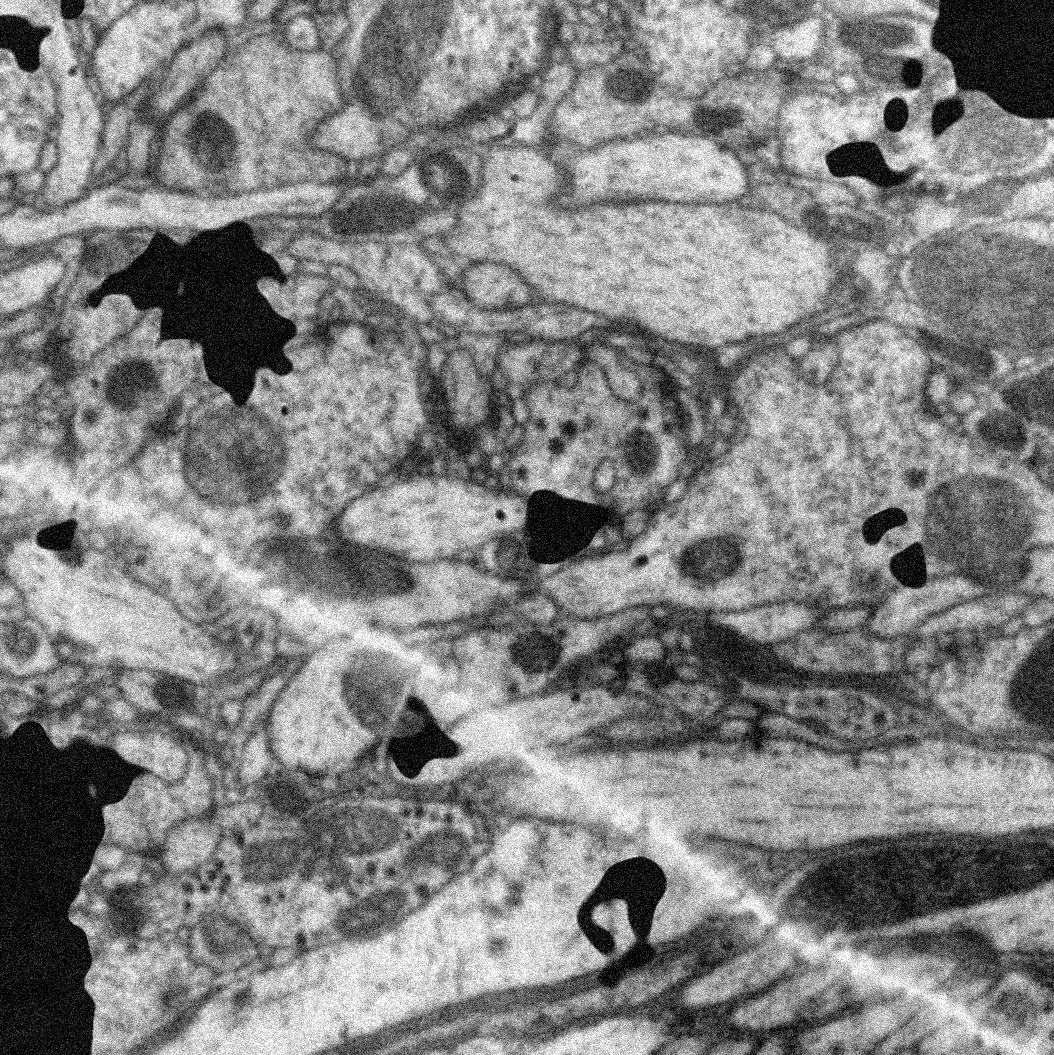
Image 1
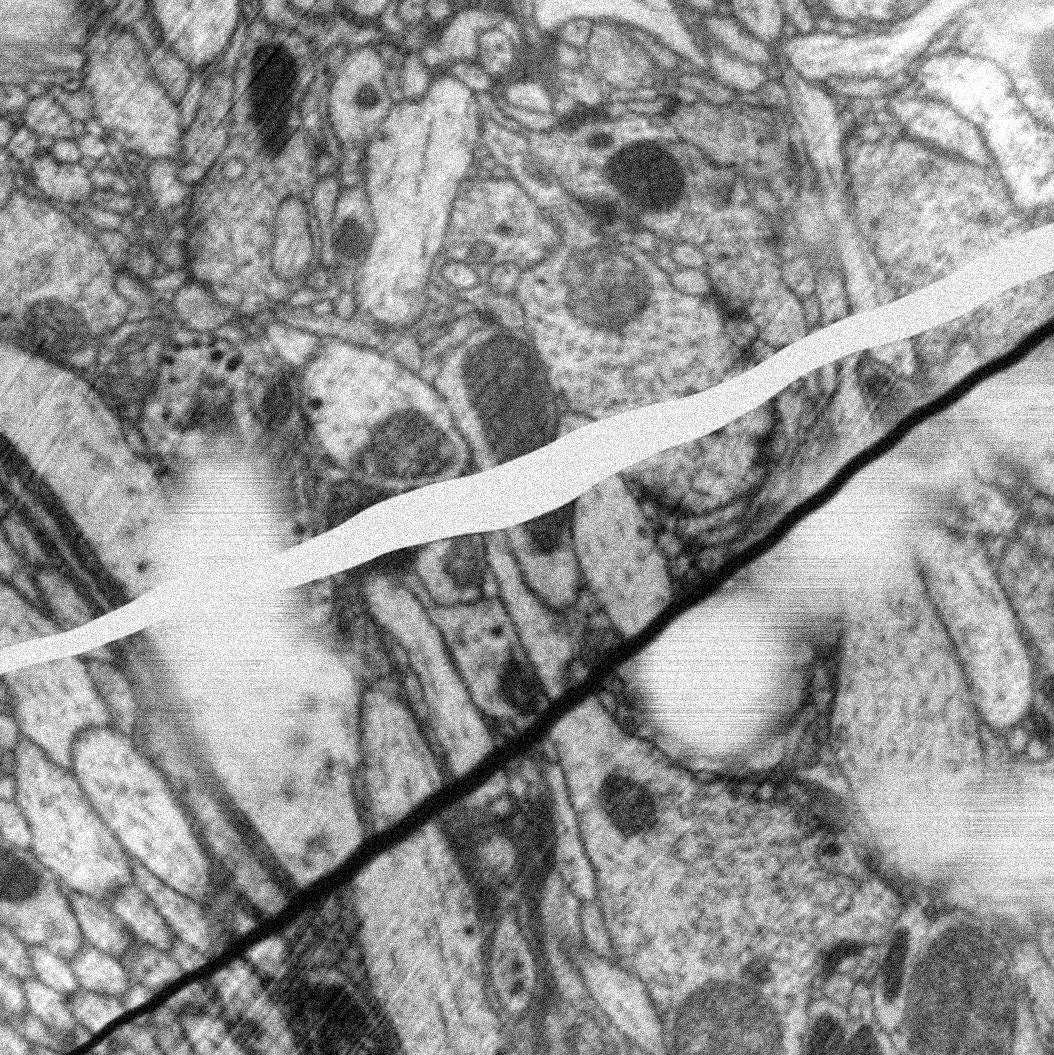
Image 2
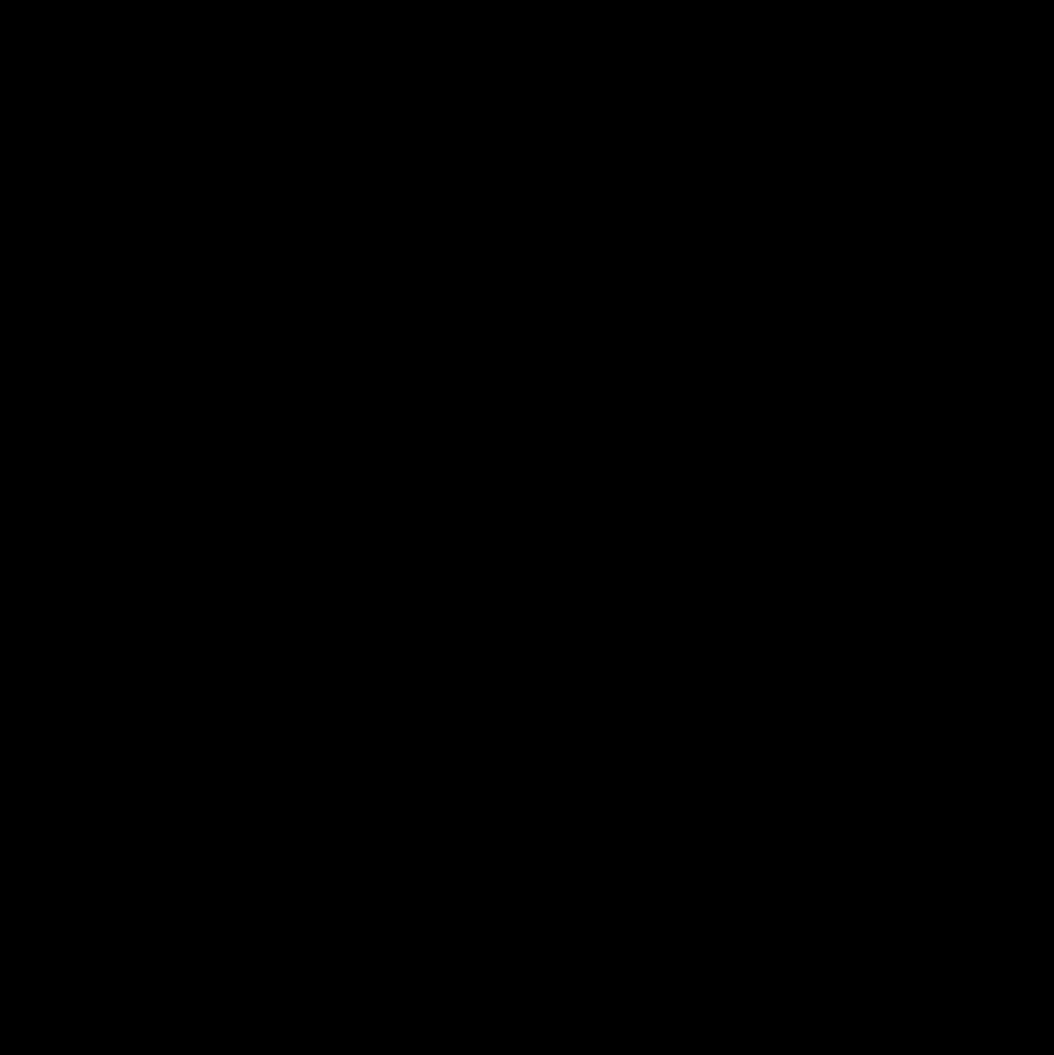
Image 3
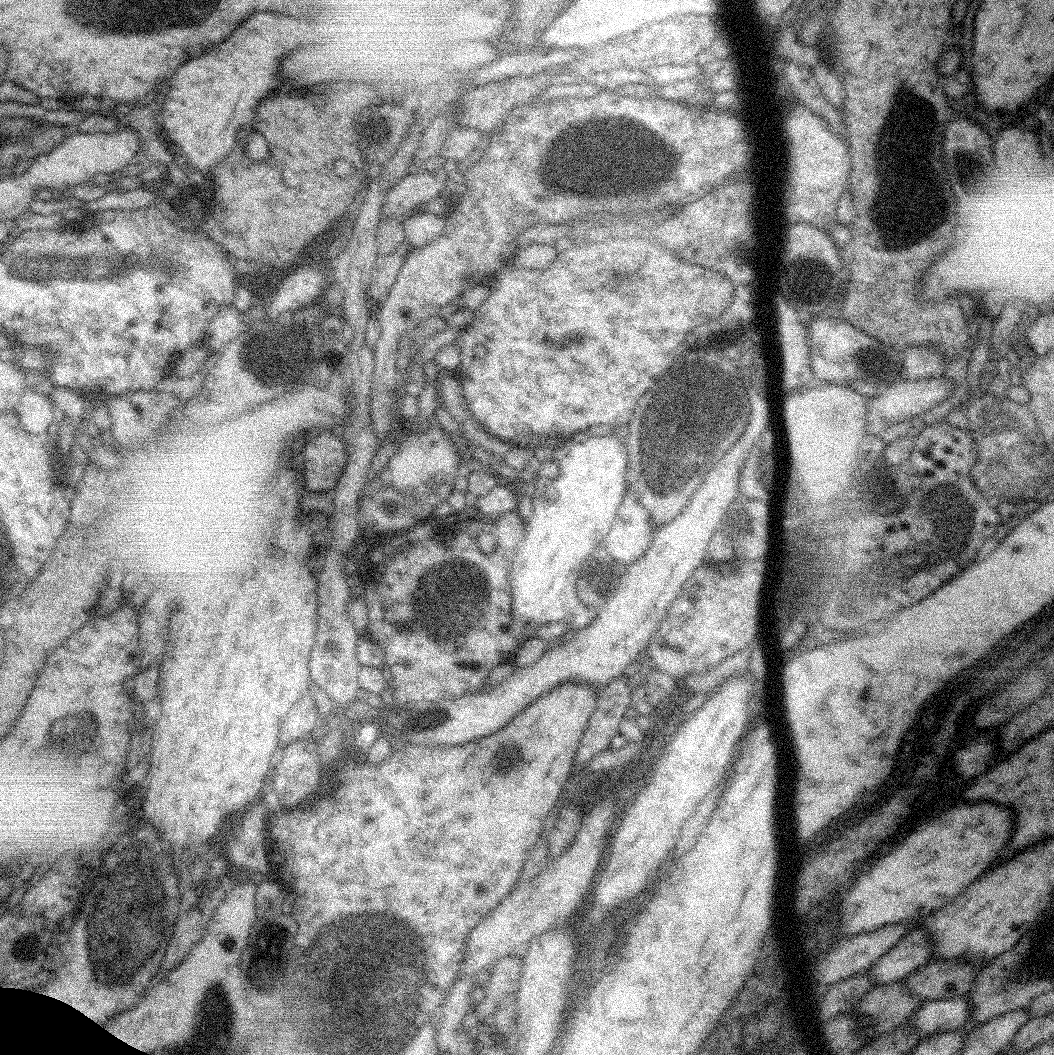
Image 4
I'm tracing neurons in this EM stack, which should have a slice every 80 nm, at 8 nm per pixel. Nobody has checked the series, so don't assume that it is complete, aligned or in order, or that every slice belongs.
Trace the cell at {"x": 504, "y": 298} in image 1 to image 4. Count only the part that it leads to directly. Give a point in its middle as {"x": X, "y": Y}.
{"x": 323, "y": 457}

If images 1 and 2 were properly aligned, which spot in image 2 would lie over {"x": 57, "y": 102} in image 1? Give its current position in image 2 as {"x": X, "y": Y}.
{"x": 898, "y": 21}

